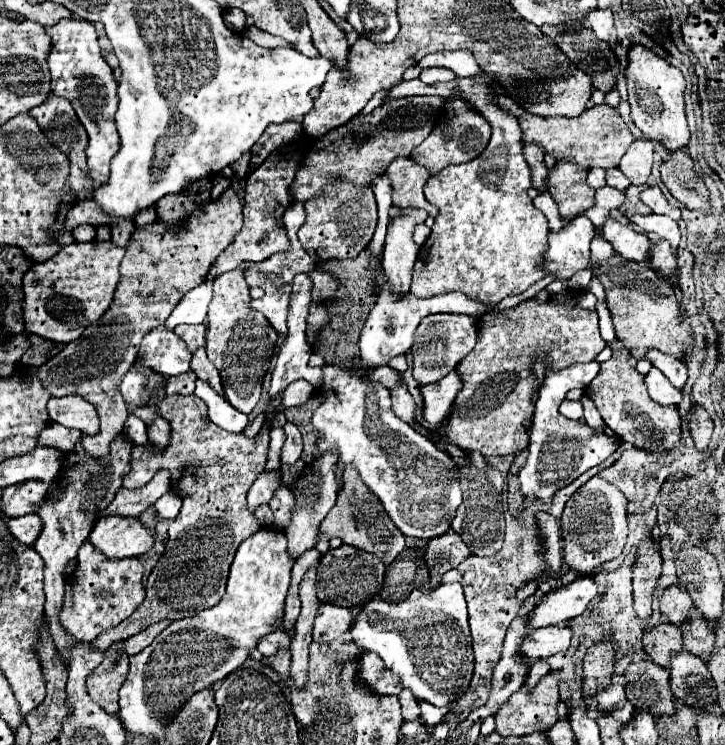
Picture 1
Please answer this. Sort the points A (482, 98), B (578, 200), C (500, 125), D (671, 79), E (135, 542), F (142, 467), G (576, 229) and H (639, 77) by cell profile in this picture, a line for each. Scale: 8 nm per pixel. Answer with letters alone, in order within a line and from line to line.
A C
B
D H
E
F
G

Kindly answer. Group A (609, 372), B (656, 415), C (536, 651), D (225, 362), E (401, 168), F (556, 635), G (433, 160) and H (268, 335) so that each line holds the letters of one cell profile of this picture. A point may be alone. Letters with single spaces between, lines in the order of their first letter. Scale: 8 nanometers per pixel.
A B
C F
D H
E
G

